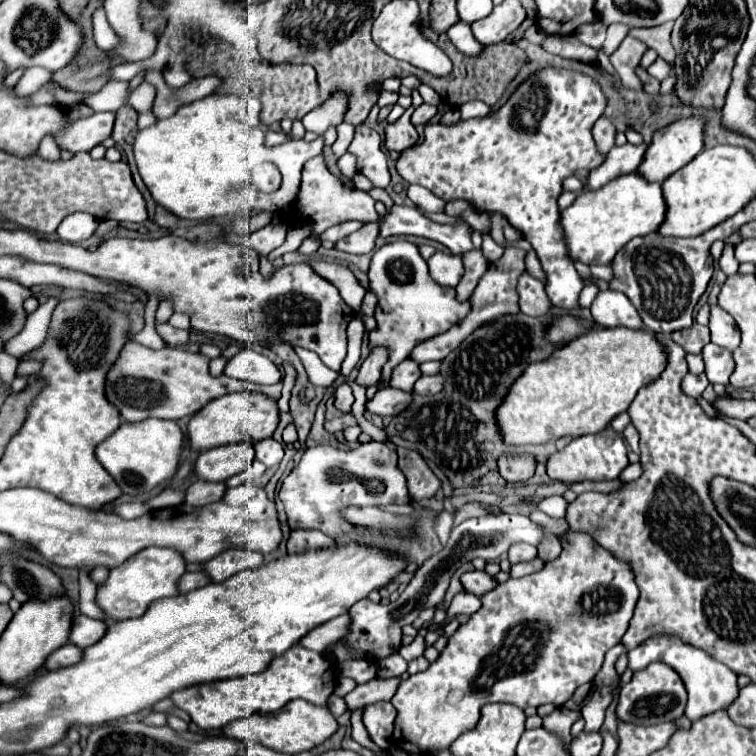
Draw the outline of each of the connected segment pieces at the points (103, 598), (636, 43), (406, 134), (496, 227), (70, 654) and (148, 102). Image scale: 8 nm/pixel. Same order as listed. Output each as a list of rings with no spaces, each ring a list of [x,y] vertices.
[[[156,546],[144,548],[142,552],[130,556],[120,566],[110,568],[106,582],[96,592],[96,604],[108,620],[126,620],[126,618],[142,616],[150,602],[178,594],[176,582],[178,576],[184,574],[184,566],[186,562],[176,550],[156,548]]]
[[[626,36],[616,52],[610,54],[610,62],[616,68],[616,74],[624,88],[628,90],[642,90],[642,82],[636,76],[636,66],[648,46],[642,44],[642,40],[636,40],[632,36]]]
[[[408,108],[394,124],[386,126],[386,148],[388,150],[396,150],[402,152],[406,148],[410,148],[414,142],[418,142],[418,130],[416,126],[410,122],[414,108]]]
[[[486,212],[488,220],[490,220],[490,234],[492,238],[504,246],[504,234],[502,234],[502,226],[506,226],[506,218],[500,212]]]
[[[64,644],[46,658],[44,668],[46,670],[56,670],[56,668],[62,668],[62,666],[70,666],[70,664],[78,662],[80,656],[82,656],[80,648],[76,648],[74,644]]]
[[[144,82],[142,84],[142,100],[130,100],[130,106],[138,112],[144,112],[144,110],[152,108],[152,102],[154,102],[154,86]]]

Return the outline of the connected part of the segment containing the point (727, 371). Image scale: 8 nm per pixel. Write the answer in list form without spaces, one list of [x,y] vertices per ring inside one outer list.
[[[706,344],[702,350],[702,358],[706,362],[706,376],[712,384],[728,384],[730,374],[734,372],[732,354],[716,344]]]

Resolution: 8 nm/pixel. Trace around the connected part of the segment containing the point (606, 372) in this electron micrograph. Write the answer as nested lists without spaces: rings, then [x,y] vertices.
[[[622,326],[596,328],[554,350],[550,358],[526,366],[496,408],[498,432],[512,446],[602,432],[618,414],[626,412],[642,386],[660,376],[664,366],[664,348],[650,332]]]

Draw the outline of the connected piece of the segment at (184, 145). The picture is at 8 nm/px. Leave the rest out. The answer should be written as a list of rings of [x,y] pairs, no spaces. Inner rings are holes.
[[[210,94],[202,100],[194,100],[190,104],[184,104],[176,110],[176,114],[156,120],[154,126],[148,126],[144,130],[138,130],[136,140],[134,140],[134,156],[136,164],[140,170],[140,176],[150,190],[152,198],[170,210],[172,214],[180,218],[190,218],[190,220],[206,220],[206,218],[218,218],[218,216],[246,216],[246,210],[254,210],[256,204],[256,188],[250,184],[248,170],[258,164],[260,160],[264,162],[274,162],[280,172],[282,172],[282,188],[274,194],[268,196],[268,208],[284,208],[286,202],[290,204],[296,198],[296,188],[300,188],[302,180],[302,168],[306,160],[316,158],[322,154],[322,138],[314,142],[304,142],[304,140],[294,140],[286,144],[278,144],[274,148],[268,148],[264,144],[264,130],[260,126],[246,126],[238,120],[238,108],[244,102],[242,96],[238,94]]]

